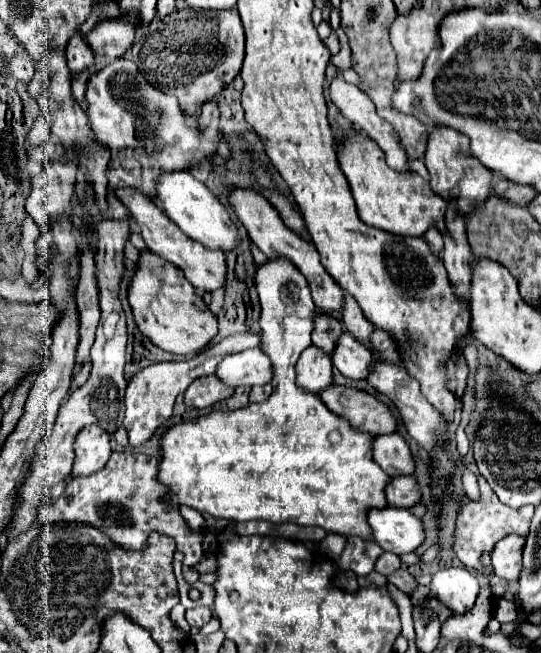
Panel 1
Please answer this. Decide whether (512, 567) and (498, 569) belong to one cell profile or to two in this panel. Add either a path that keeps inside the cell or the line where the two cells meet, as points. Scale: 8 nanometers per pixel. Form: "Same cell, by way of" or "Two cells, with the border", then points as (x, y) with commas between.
Same cell, by way of (512, 568)

